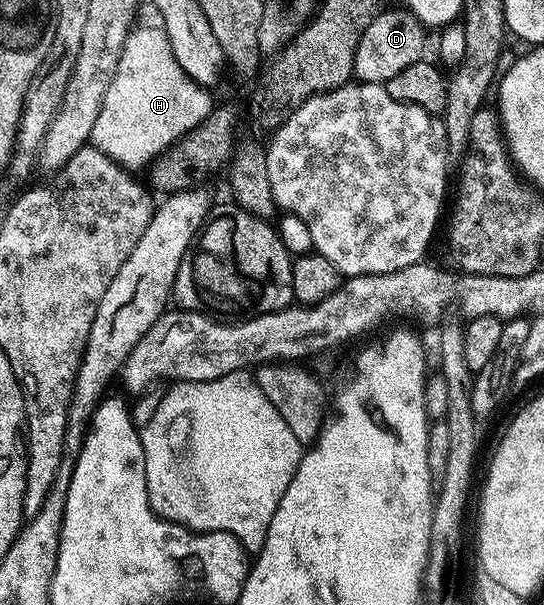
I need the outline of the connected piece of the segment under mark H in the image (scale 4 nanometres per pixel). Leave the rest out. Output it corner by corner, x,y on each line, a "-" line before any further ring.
133,27
126,38
118,70
114,70
114,82
110,82
106,98
102,98
102,110
98,110
90,141
91,147
129,170
149,165
181,136
198,127
214,107
208,93
211,91
191,80
178,66
163,27
140,27

